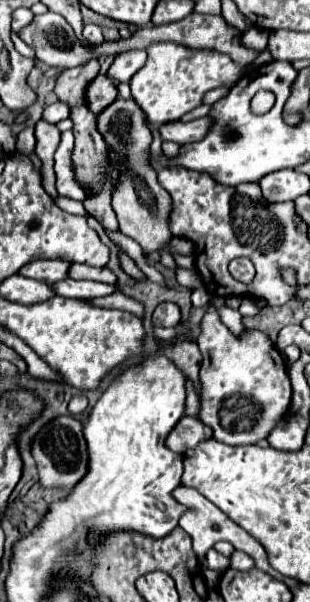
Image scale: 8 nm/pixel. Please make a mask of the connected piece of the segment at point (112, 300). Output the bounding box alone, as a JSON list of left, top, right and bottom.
[88,292,142,318]

